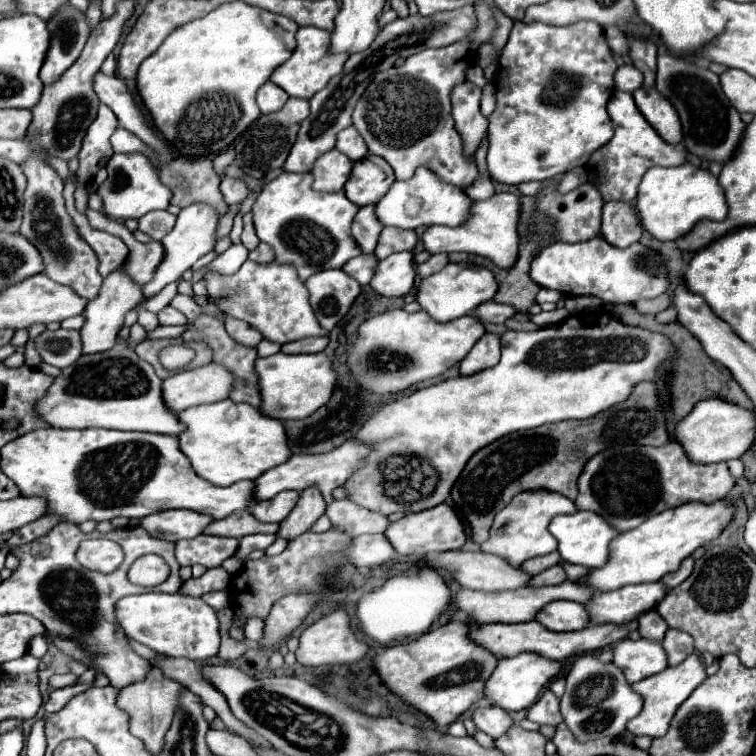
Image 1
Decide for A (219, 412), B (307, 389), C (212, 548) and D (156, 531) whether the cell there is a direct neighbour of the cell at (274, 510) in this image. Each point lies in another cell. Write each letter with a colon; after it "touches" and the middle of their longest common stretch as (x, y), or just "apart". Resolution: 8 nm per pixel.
A: apart
B: apart
C: apart
D: apart

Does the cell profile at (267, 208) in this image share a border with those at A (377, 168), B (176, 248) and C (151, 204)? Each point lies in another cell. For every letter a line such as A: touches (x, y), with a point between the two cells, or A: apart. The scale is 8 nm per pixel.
A: touches (350, 199)
B: apart
C: apart

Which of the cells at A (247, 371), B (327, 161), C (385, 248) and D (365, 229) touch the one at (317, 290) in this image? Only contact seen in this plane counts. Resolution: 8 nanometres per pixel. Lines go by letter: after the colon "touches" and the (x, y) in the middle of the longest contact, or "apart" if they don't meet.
A: apart
B: apart
C: apart
D: apart

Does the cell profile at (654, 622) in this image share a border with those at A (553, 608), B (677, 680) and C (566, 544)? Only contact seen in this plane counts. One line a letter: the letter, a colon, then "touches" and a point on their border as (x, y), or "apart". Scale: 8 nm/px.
A: apart
B: apart
C: apart

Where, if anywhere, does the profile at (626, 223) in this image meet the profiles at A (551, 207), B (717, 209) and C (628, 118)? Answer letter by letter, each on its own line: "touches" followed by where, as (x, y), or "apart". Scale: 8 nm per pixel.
A: touches (600, 220)
B: touches (637, 216)
C: touches (619, 201)

